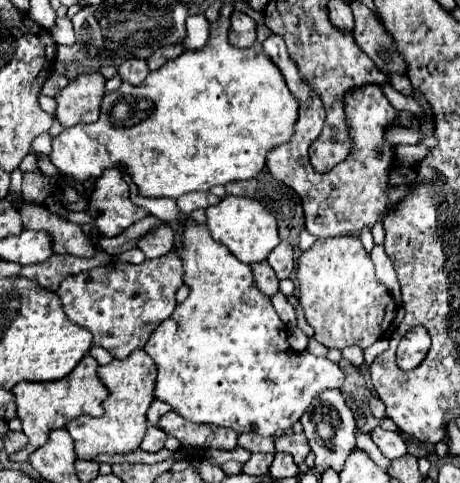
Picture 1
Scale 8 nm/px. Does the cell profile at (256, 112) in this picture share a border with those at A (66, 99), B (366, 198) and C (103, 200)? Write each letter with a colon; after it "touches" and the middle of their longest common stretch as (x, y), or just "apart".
A: touches (90, 122)
B: touches (291, 92)
C: touches (108, 168)

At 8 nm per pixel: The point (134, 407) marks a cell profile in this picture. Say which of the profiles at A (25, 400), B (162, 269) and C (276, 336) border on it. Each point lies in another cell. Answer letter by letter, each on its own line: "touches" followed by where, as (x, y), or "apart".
A: touches (102, 402)
B: touches (129, 353)
C: touches (155, 366)

